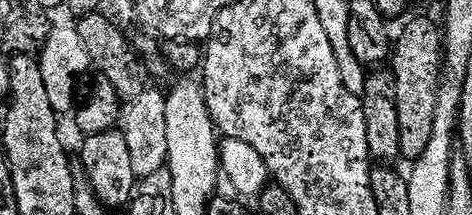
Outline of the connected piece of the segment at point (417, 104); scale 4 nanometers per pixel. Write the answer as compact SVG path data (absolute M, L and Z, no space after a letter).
M415 16L394 37L389 67L397 90L397 126L401 142L399 156L414 158L425 150L433 126L435 92L441 79L441 28L427 16Z

